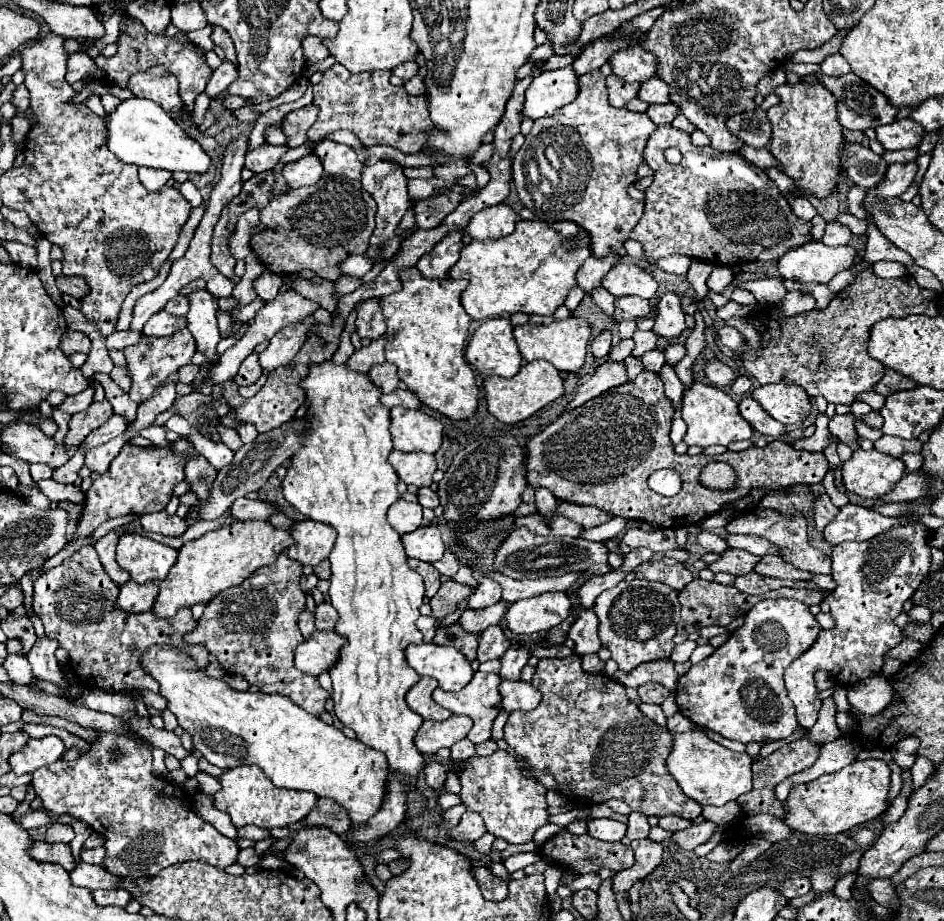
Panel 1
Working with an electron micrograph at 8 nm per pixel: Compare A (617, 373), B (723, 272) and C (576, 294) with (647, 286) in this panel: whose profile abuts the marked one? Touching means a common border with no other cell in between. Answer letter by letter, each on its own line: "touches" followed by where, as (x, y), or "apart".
A: apart
B: apart
C: apart

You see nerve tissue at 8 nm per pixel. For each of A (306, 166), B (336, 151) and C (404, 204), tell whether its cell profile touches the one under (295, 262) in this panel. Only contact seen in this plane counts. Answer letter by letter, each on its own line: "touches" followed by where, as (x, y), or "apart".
A: touches (307, 185)
B: touches (342, 176)
C: touches (375, 212)

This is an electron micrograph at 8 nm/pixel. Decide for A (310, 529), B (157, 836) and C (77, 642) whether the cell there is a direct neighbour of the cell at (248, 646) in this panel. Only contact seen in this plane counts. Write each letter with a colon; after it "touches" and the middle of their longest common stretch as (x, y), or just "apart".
A: touches (293, 559)
B: apart
C: touches (197, 644)

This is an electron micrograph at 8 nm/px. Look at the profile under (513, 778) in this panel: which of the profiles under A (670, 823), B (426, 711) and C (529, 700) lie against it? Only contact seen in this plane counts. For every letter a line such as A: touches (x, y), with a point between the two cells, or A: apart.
A: apart
B: apart
C: apart

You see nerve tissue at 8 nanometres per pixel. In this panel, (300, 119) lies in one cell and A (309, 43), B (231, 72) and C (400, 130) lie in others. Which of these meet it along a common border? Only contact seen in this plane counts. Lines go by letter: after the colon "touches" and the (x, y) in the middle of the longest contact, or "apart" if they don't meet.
A: apart
B: apart
C: touches (314, 121)

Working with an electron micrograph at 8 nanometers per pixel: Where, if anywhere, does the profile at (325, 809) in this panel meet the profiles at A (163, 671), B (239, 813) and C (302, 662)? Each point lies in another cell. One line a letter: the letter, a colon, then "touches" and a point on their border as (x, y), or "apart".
A: touches (339, 805)
B: touches (311, 810)
C: apart

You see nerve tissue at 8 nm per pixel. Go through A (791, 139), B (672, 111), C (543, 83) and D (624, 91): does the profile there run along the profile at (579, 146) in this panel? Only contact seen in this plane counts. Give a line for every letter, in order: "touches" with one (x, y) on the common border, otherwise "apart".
A: apart
B: touches (651, 119)
C: touches (562, 105)
D: touches (608, 97)

